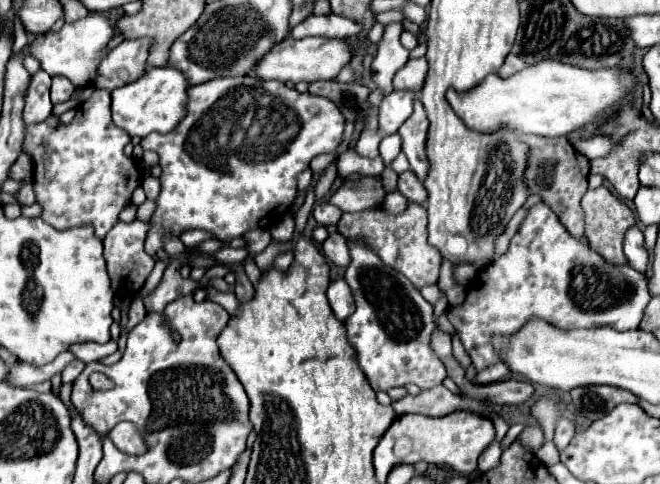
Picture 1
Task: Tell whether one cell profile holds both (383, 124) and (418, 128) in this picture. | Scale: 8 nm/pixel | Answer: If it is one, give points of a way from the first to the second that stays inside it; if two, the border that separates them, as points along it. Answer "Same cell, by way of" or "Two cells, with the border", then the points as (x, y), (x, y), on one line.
Two cells, with the border (398, 133), (400, 126), (402, 126), (402, 124), (404, 124), (404, 122), (406, 122), (406, 120), (412, 115), (413, 103), (416, 96)

